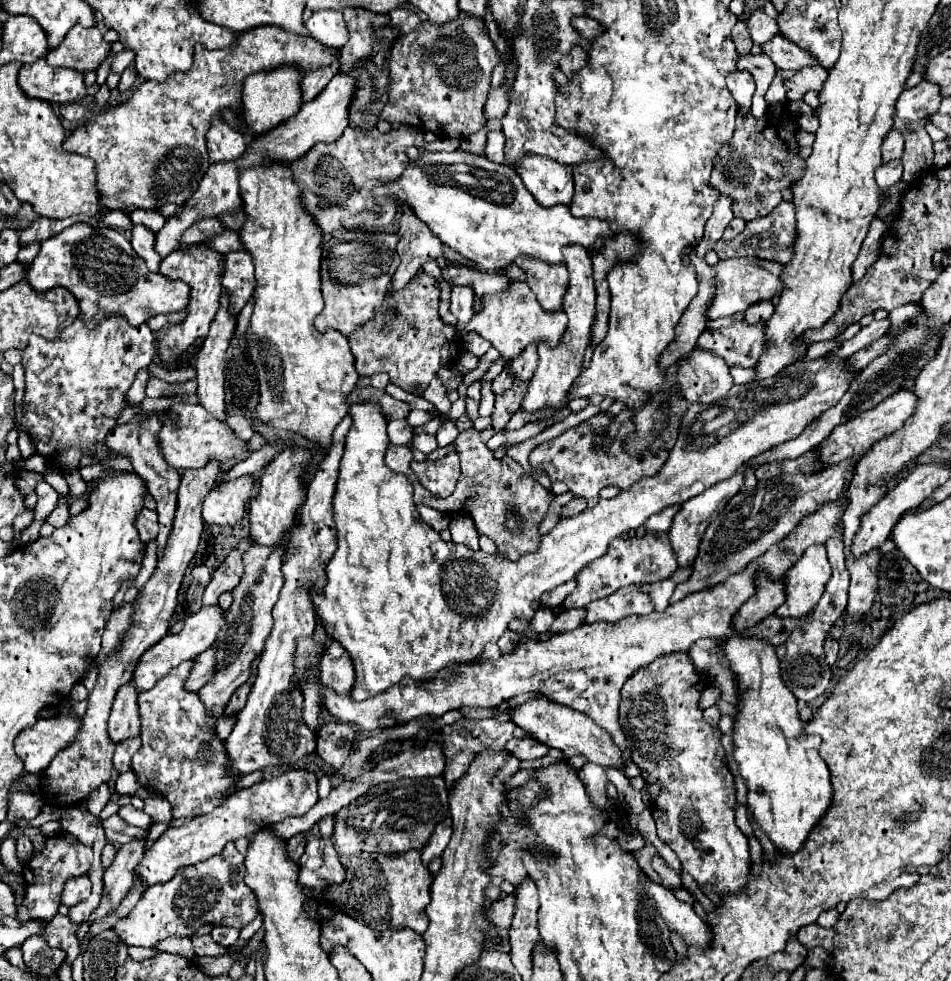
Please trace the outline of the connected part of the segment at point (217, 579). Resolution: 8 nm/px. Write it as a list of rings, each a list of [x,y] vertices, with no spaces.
[[[245,538],[239,548],[235,548],[227,558],[225,562],[215,570],[215,574],[211,576],[211,582],[203,594],[203,604],[205,606],[213,606],[217,604],[217,598],[223,594],[223,592],[231,592],[239,578],[243,576],[243,562],[241,562],[241,556],[243,552],[251,546],[251,540]]]

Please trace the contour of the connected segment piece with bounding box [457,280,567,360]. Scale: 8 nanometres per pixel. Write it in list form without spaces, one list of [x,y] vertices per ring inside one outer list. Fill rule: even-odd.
[[[513,280],[509,290],[503,294],[485,294],[481,296],[481,308],[467,324],[457,324],[459,332],[477,332],[481,338],[489,340],[501,356],[513,360],[529,342],[545,340],[549,346],[557,346],[567,328],[567,316],[563,312],[545,312],[529,286],[525,282]]]

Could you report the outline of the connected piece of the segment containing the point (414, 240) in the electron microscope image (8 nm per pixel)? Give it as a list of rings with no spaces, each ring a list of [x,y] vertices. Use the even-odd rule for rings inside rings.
[[[409,208],[403,210],[399,222],[399,238],[397,252],[401,256],[401,264],[391,280],[393,290],[403,288],[417,272],[421,272],[421,266],[427,260],[435,260],[443,254],[443,244],[439,238],[435,238],[431,230],[421,220],[417,220],[413,212],[409,212]]]

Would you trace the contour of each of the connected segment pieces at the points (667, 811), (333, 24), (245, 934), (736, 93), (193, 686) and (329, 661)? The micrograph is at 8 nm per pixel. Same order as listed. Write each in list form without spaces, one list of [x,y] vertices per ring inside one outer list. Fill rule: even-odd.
[[[671,652],[659,656],[649,666],[637,670],[621,690],[619,724],[627,736],[631,748],[631,760],[641,770],[647,784],[661,786],[655,802],[651,804],[653,820],[657,824],[657,836],[667,844],[683,864],[683,870],[691,874],[697,884],[711,888],[717,894],[737,892],[749,880],[749,846],[747,836],[735,824],[735,786],[733,774],[725,762],[725,750],[721,746],[721,732],[703,720],[703,710],[699,708],[699,698],[705,688],[709,688],[701,674],[697,674],[687,652]],[[653,706],[661,706],[661,712],[653,712]]]
[[[317,10],[307,22],[307,30],[311,36],[325,44],[327,48],[339,50],[347,42],[347,26],[343,20],[343,14],[337,10]]]
[[[257,916],[255,920],[251,920],[251,922],[241,930],[241,936],[239,936],[237,944],[239,944],[239,942],[245,942],[245,940],[251,940],[259,928],[261,928],[261,916]]]
[[[735,70],[733,74],[727,76],[727,86],[729,86],[735,102],[741,106],[741,110],[747,112],[751,108],[751,96],[755,92],[753,76],[745,70]]]
[[[209,648],[195,656],[193,672],[189,672],[189,680],[185,680],[185,688],[189,688],[189,692],[197,692],[201,686],[207,684],[207,680],[213,678],[213,674],[215,674],[215,648]]]
[[[335,640],[321,658],[319,680],[321,684],[325,684],[325,688],[333,688],[339,694],[347,694],[349,688],[353,688],[353,680],[355,680],[353,662],[349,660],[345,648]]]

